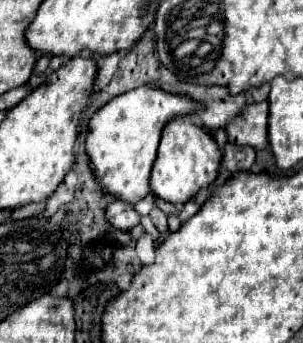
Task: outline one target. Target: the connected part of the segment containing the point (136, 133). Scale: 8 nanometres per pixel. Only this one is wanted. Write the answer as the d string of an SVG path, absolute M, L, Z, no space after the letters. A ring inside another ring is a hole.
M141 85L111 99L91 117L87 131L87 153L99 183L109 193L129 203L137 203L145 197L145 193L149 193L149 175L163 127L177 115L195 113L199 105L201 103L189 95L169 93L153 85Z

